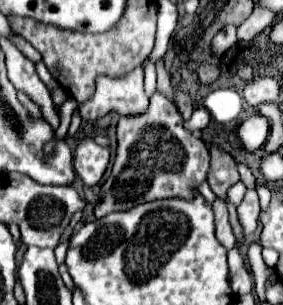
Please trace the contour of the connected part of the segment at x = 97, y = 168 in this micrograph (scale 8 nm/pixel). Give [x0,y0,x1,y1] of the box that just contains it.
[73,136,109,186]

